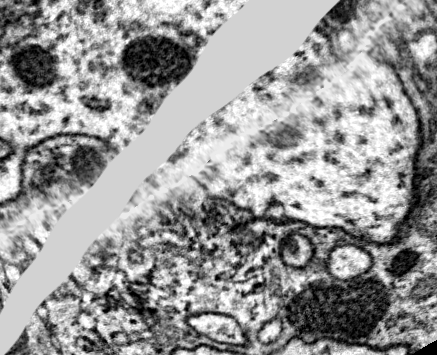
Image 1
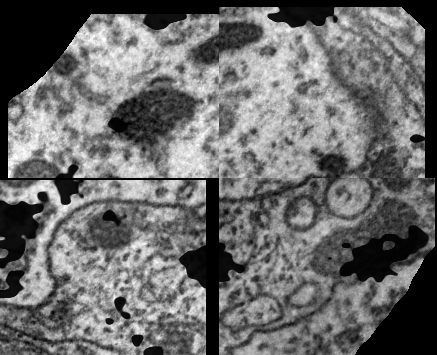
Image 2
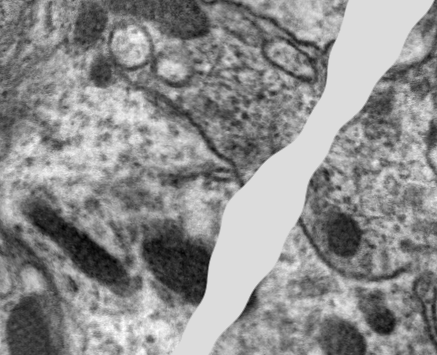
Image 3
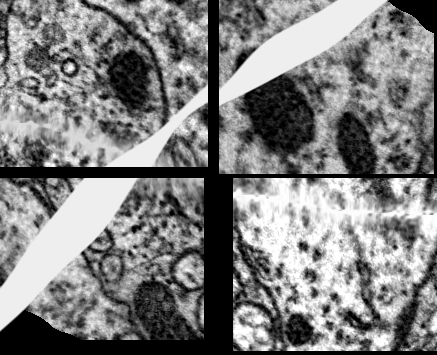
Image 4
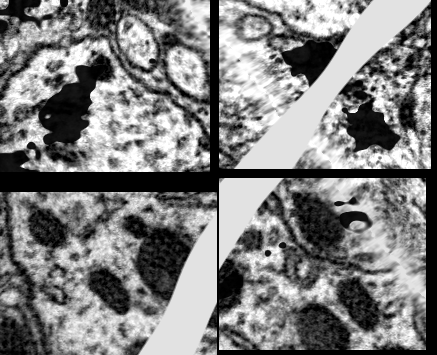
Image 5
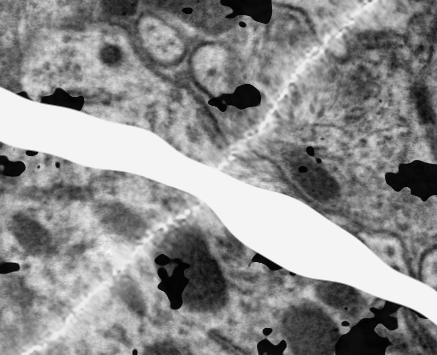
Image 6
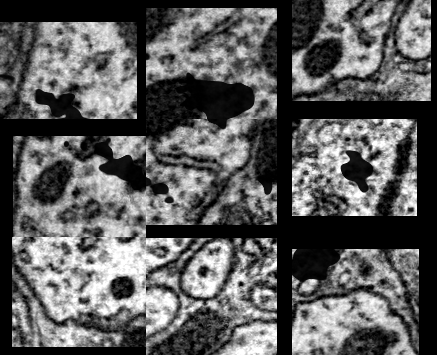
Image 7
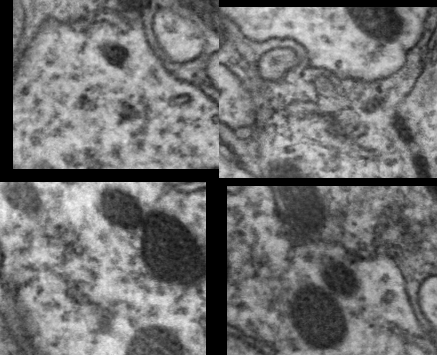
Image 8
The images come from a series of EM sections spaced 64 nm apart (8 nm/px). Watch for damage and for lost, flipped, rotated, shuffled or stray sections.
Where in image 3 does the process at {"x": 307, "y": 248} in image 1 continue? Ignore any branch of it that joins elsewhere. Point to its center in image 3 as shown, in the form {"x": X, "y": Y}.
{"x": 171, "y": 67}

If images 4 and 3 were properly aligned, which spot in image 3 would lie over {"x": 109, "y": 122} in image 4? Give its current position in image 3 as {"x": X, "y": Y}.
{"x": 328, "y": 180}

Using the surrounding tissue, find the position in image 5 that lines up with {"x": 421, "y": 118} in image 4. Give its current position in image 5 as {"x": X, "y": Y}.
{"x": 63, "y": 342}

